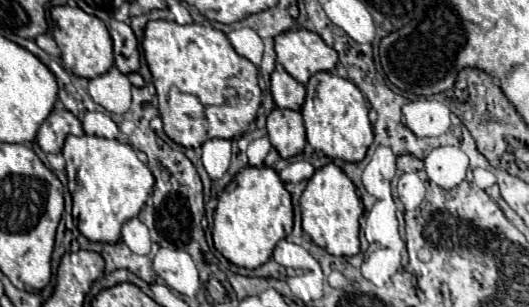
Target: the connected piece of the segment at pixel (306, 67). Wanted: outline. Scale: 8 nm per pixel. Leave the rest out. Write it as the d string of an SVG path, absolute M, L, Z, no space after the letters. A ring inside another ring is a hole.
M307 29L277 35L275 53L283 69L301 85L305 85L313 73L335 71L337 67L335 49L331 49L317 33Z

